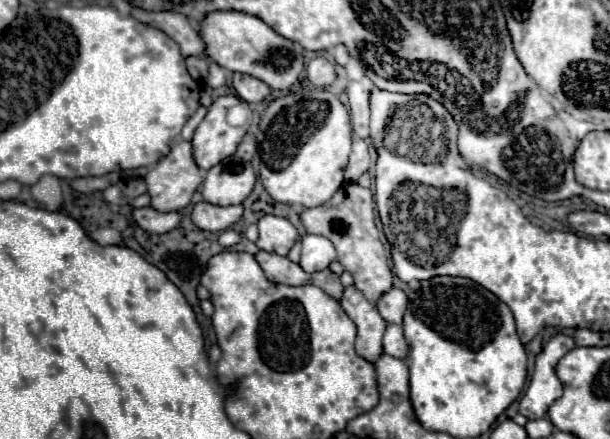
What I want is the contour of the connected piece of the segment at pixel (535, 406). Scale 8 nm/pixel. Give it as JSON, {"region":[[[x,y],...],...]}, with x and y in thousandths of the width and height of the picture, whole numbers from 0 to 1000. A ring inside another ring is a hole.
{"region":[[[910,761],[893,779],[890,797],[880,806],[870,875],[851,916],[851,938],[864,957],[890,952],[900,925],[923,897],[923,875],[910,852],[910,834],[939,793],[943,779],[936,765]]]}

